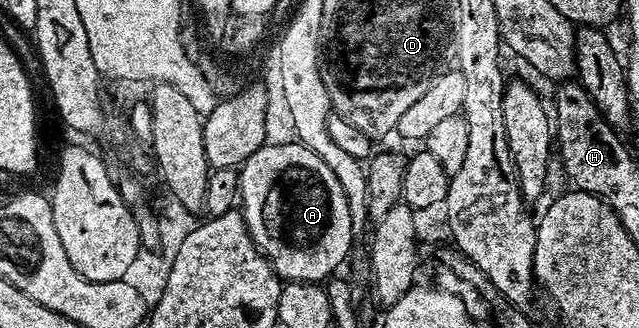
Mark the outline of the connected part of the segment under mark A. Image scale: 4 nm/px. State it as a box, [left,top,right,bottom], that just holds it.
[238,140,354,283]

